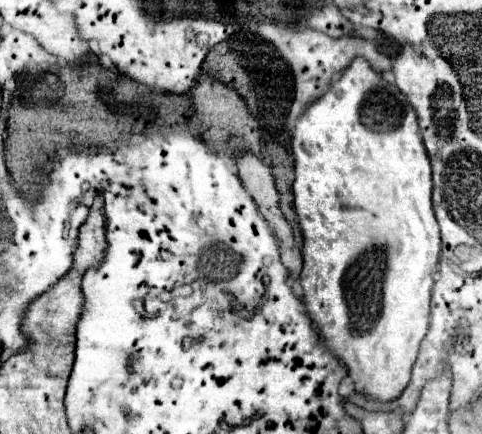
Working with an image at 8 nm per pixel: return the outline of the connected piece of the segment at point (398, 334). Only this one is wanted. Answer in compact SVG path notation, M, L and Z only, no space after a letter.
M354 58L348 68L344 68L342 76L332 82L330 90L324 92L320 98L310 102L310 106L300 114L294 134L292 134L292 154L294 154L294 174L296 180L292 184L294 194L294 210L298 216L298 224L302 230L302 256L304 256L304 268L300 274L300 284L304 290L304 302L308 314L314 318L316 330L326 338L326 346L346 364L348 374L354 378L356 390L372 396L374 400L388 402L400 396L400 392L410 382L410 370L418 356L418 344L426 334L428 328L428 316L430 316L430 290L434 286L434 274L438 270L440 260L440 232L438 222L432 210L432 168L430 158L426 154L420 126L416 120L414 108L408 104L406 96L392 84L388 84L382 74L378 74L368 60Z

